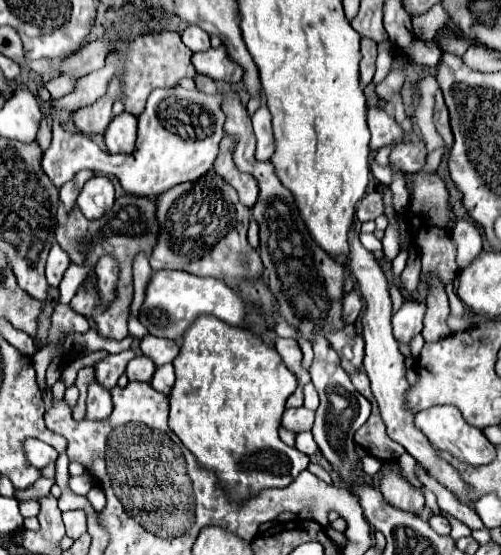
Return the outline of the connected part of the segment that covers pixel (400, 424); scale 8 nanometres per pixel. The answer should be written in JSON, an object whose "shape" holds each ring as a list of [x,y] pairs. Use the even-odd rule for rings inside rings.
{"shape":[[[351,229],[351,253],[347,257],[345,267],[349,269],[349,273],[359,281],[359,293],[365,299],[365,313],[363,313],[363,337],[365,337],[365,371],[371,379],[371,391],[379,403],[379,411],[383,417],[383,423],[387,427],[387,433],[393,441],[397,441],[399,445],[405,447],[405,451],[409,455],[415,457],[415,461],[427,471],[427,475],[431,475],[435,481],[439,481],[443,487],[447,487],[457,499],[465,501],[471,493],[469,485],[465,485],[463,477],[459,475],[459,471],[449,465],[445,459],[439,457],[439,451],[433,449],[433,445],[429,443],[429,439],[415,427],[415,413],[409,413],[409,409],[405,407],[405,393],[409,391],[409,383],[405,379],[405,357],[399,351],[399,343],[395,341],[393,333],[391,333],[391,297],[389,297],[389,283],[387,277],[383,273],[383,269],[379,267],[379,263],[375,261],[373,253],[367,251],[361,243],[359,237],[355,233],[355,229]]]}

